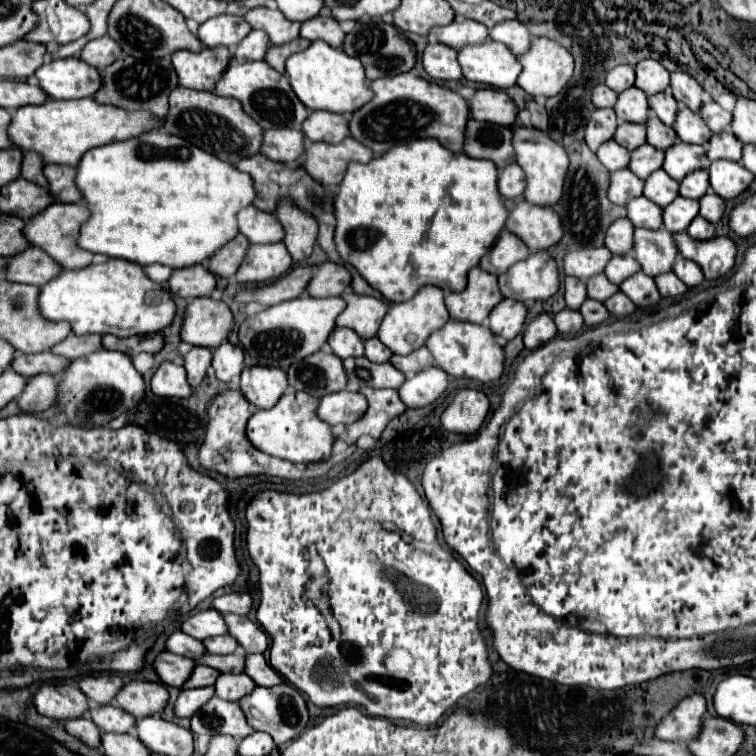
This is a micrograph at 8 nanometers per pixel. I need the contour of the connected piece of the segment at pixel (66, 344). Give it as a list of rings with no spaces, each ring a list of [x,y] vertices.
[[[68,334],[66,340],[62,340],[60,344],[56,344],[54,348],[50,348],[50,352],[64,356],[68,360],[74,360],[78,356],[86,356],[90,352],[100,350],[100,336],[98,334],[86,334],[86,336],[76,336],[76,334]]]

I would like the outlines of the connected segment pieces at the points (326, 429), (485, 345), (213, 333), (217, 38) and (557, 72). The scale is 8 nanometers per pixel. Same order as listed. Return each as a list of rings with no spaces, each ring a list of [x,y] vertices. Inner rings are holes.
[[[286,392],[276,406],[270,410],[258,410],[250,416],[246,424],[248,440],[262,452],[268,452],[270,456],[290,460],[294,464],[310,464],[326,460],[332,454],[334,434],[330,432],[330,426],[324,424],[318,414],[318,398],[308,396],[306,392]],[[310,404],[312,404],[312,422],[310,422]]]
[[[448,320],[440,328],[440,332],[432,332],[428,336],[426,348],[434,356],[434,364],[454,378],[474,378],[480,382],[490,382],[490,380],[498,380],[502,374],[502,362],[504,362],[502,346],[496,344],[494,334],[484,324],[480,326],[472,322]]]
[[[194,298],[184,310],[180,340],[192,346],[220,346],[232,328],[230,308],[212,298]]]
[[[222,14],[216,18],[208,18],[204,24],[200,24],[196,36],[204,46],[226,46],[226,48],[234,48],[248,32],[250,32],[250,24],[246,24],[246,20],[242,16],[230,16],[230,14]]]
[[[534,38],[530,48],[516,58],[522,64],[518,86],[524,88],[532,98],[556,96],[570,80],[574,70],[570,52],[548,38]]]

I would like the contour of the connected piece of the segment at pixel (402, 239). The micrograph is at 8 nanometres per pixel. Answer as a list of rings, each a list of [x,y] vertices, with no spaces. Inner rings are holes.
[[[434,138],[394,146],[366,164],[350,162],[334,200],[336,250],[388,302],[410,300],[426,284],[462,292],[468,270],[478,266],[486,250],[492,248],[508,216],[496,188],[496,178],[498,168],[490,160],[450,152]]]

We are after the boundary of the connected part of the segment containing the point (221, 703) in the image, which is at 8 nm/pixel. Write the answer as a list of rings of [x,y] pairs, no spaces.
[[[212,696],[190,720],[194,734],[230,734],[236,740],[242,740],[244,736],[254,732],[248,726],[240,706],[236,702],[220,700],[218,696]]]

